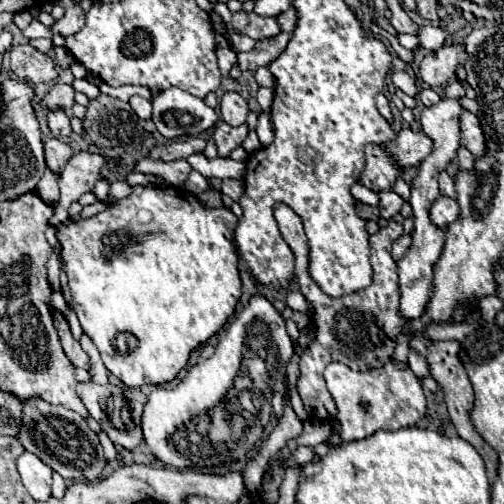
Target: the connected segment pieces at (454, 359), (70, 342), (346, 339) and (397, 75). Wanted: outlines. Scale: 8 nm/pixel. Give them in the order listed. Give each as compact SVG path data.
M435 342L429 346L429 352L427 352L427 362L429 362L429 368L431 368L431 376L439 382L441 386L441 392L445 394L445 402L447 402L447 408L449 408L449 418L451 418L451 426L455 428L455 432L471 442L477 452L483 456L485 460L485 466L487 466L487 474L489 478L495 478L497 476L497 452L477 434L477 430L473 428L471 424L471 410L473 410L473 388L471 388L471 382L469 382L469 376L459 360L459 344L457 342Z
M55 312L53 316L55 316L55 320L57 320L57 322L55 322L55 328L57 328L57 332L59 332L59 338L61 338L61 344L63 344L63 350L65 350L65 354L67 354L67 358L69 358L77 368L89 370L89 368L91 368L89 356L83 352L83 348L79 346L79 342L73 338L67 320L65 320L59 312Z
M275 204L275 220L279 224L283 240L289 244L289 248L295 254L295 274L299 282L299 292L305 296L305 300L311 306L311 322L315 328L315 338L307 346L305 354L301 356L301 374L297 382L297 392L303 400L305 412L313 420L325 420L333 422L337 416L337 406L333 396L329 394L323 378L323 370L331 362L341 362L349 368L377 368L377 364L385 364L395 352L395 342L399 334L407 334L411 330L411 320L405 320L399 312L399 276L397 276L397 264L391 258L391 244L403 234L403 216L397 214L389 220L385 228L381 228L377 234L369 238L371 242L371 266L373 266L373 284L369 288L357 290L343 298L331 298L327 296L309 276L307 262L309 262L309 246L305 240L305 234L301 218L289 208L287 204Z
M393 72L391 74L391 80L393 80L393 86L395 88L399 88L399 90L403 90L407 96L415 96L417 94L417 84L415 84L415 78L413 76L409 76L407 72Z

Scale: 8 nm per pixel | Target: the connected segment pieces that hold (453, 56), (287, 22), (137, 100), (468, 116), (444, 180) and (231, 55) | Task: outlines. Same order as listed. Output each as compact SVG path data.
M445 44L437 52L423 58L419 72L421 78L431 86L441 86L455 78L459 66L465 64L465 44Z
M291 6L287 12L281 12L277 16L277 22L281 26L283 32L293 32L295 30L295 22L297 22L297 16L295 16L295 8Z
M131 96L131 98L129 98L129 104L131 104L133 112L135 112L139 118L143 118L143 120L151 118L151 102L149 102L149 100L145 100L145 98L141 98L141 96Z
M463 112L461 116L461 142L463 146L473 152L475 158L481 158L485 156L485 136L483 136L483 130L481 130L481 124L479 124L479 118L471 112Z
M441 172L441 176L439 176L439 190L441 190L443 196L449 196L449 198L457 196L457 192L455 192L455 180L447 172Z
M217 47L216 56L222 76L228 76L231 68L237 63L237 53L228 47Z

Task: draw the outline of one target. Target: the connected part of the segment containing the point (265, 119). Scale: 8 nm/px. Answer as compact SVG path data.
M261 112L258 117L256 133L262 144L265 147L274 140L274 130L270 118L270 114L267 112Z

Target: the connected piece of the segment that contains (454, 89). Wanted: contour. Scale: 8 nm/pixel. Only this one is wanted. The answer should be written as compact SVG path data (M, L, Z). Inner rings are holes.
M455 78L455 80L451 80L445 86L445 96L449 96L449 98L461 98L461 96L465 96L465 88L467 88L467 82Z

